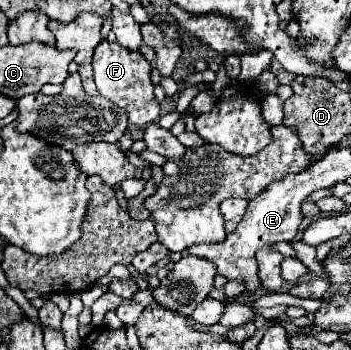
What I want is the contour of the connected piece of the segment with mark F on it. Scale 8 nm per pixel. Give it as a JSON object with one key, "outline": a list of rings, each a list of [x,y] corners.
{"outline":[[[103,41],[97,45],[93,55],[93,79],[103,97],[113,101],[117,107],[125,109],[129,115],[129,123],[137,127],[145,127],[159,117],[159,103],[153,95],[153,83],[149,79],[149,63],[141,53],[131,53],[119,43]]]}

